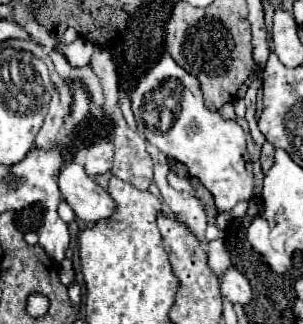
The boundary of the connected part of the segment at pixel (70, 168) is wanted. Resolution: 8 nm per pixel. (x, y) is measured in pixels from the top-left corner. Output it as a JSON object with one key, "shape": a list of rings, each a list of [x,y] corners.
{"shape":[[[67,163],[61,169],[59,189],[75,215],[85,223],[97,223],[115,213],[115,201],[109,191],[95,183],[95,179],[77,163]]]}

